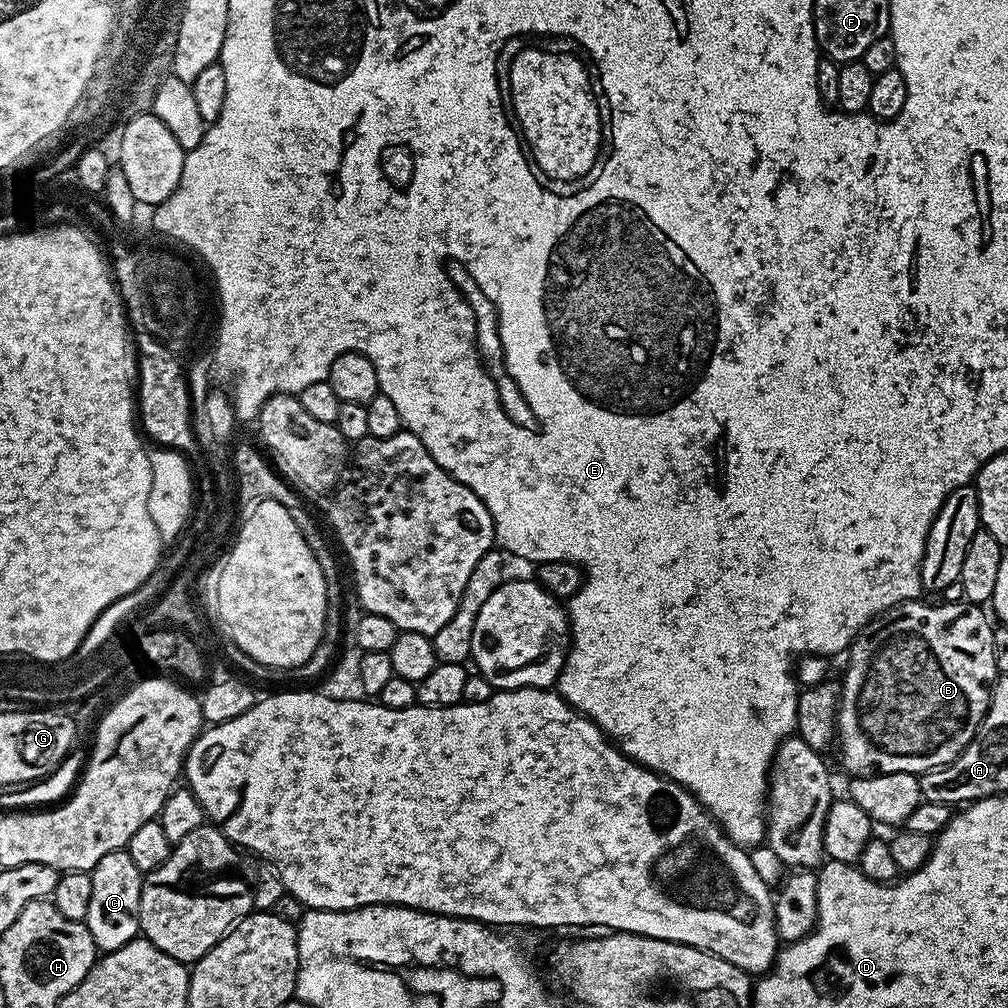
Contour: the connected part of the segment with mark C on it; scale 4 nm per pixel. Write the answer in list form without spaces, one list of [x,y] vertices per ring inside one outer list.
[[[126,850],[106,854],[102,862],[93,866],[91,873],[94,891],[90,894],[90,910],[86,910],[83,923],[87,924],[90,938],[94,938],[101,953],[113,952],[141,935],[140,899],[144,876]]]

